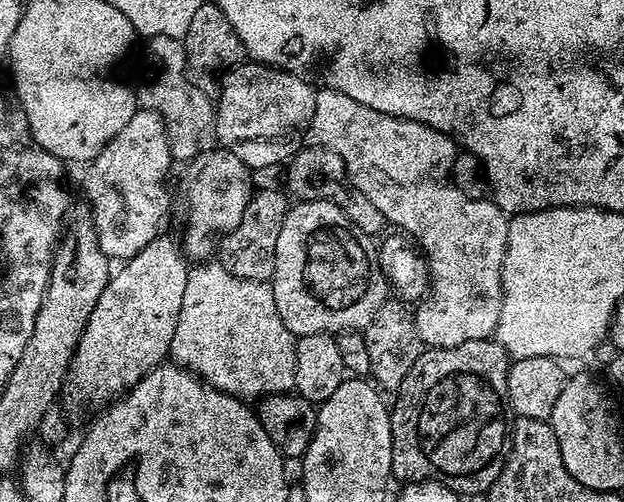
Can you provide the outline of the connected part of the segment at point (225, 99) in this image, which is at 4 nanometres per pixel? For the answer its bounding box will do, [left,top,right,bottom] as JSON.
[212,61,315,169]

